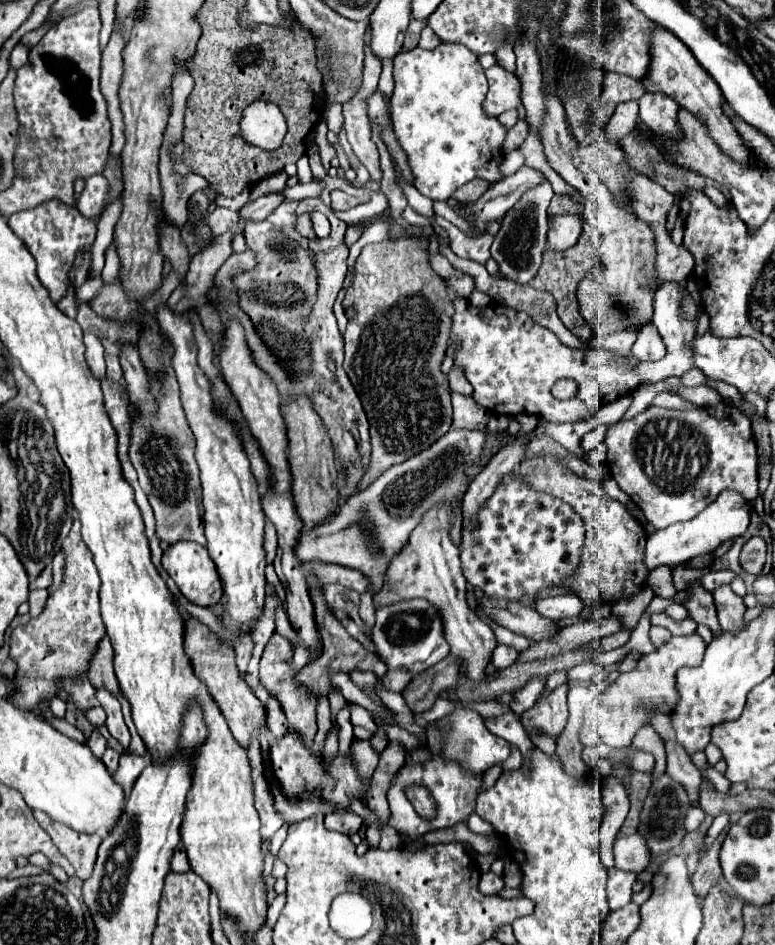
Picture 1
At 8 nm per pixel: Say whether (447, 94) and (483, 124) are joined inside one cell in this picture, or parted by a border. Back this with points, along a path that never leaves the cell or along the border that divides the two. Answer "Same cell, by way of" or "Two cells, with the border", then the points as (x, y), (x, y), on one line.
Same cell, by way of (464, 110)

